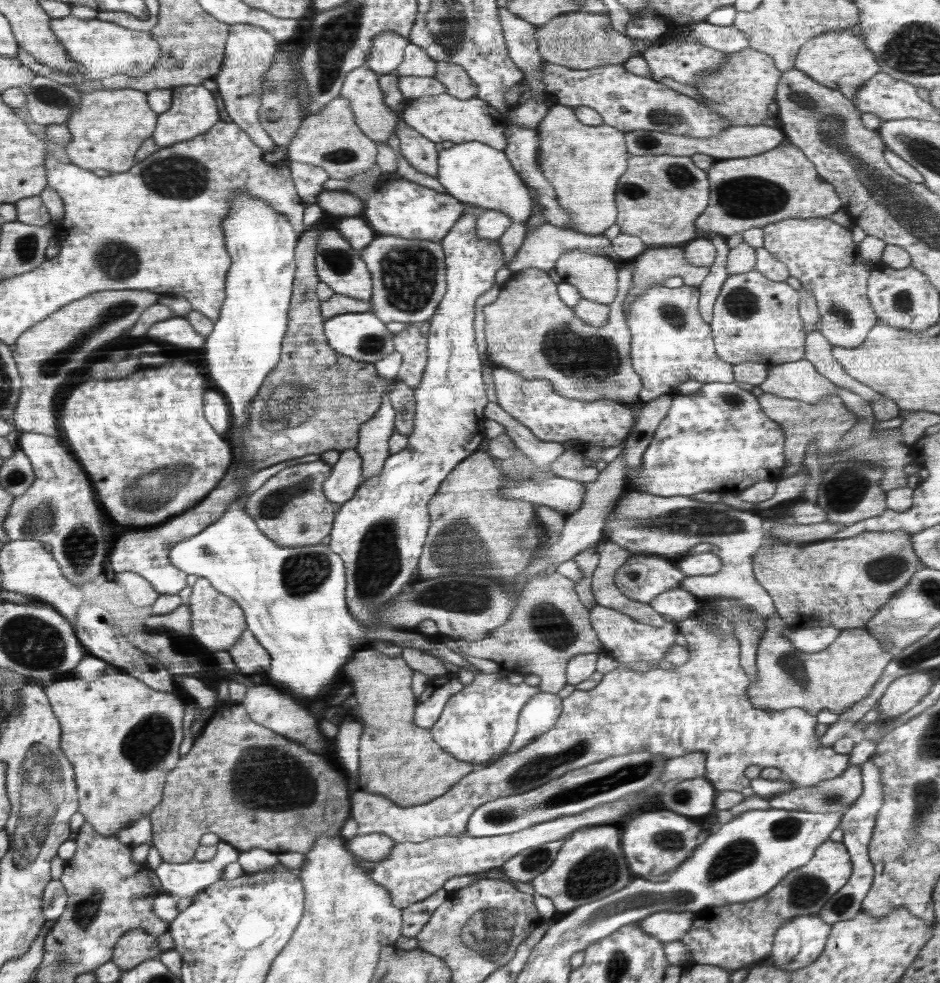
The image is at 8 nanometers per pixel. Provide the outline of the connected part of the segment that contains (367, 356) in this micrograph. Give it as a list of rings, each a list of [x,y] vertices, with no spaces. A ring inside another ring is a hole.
[[[348,312],[332,316],[324,322],[324,335],[329,346],[344,356],[360,362],[378,362],[388,354],[394,353],[393,334],[386,327],[386,323],[376,318],[375,313]]]

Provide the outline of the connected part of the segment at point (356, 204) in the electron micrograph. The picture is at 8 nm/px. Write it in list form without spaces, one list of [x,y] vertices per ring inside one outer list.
[[[323,189],[316,195],[315,204],[324,214],[334,217],[356,217],[363,213],[364,201],[348,191]]]

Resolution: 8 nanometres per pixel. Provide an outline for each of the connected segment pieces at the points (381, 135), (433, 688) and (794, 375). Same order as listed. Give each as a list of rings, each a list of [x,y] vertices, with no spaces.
[[[366,65],[359,66],[346,74],[340,91],[340,96],[348,98],[350,102],[348,108],[354,114],[356,126],[376,144],[388,143],[390,136],[394,134],[396,122],[398,122],[398,113],[384,103],[384,93],[378,83],[379,76],[380,74],[368,69]]]
[[[442,674],[428,681],[426,690],[416,700],[414,725],[429,730],[442,715],[443,706],[464,687],[456,675]]]
[[[805,358],[769,366],[767,377],[759,387],[764,393],[808,403],[816,403],[828,395],[838,395],[836,385]]]

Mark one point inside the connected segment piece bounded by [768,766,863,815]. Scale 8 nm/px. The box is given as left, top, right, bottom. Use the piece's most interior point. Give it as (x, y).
(836, 795)

